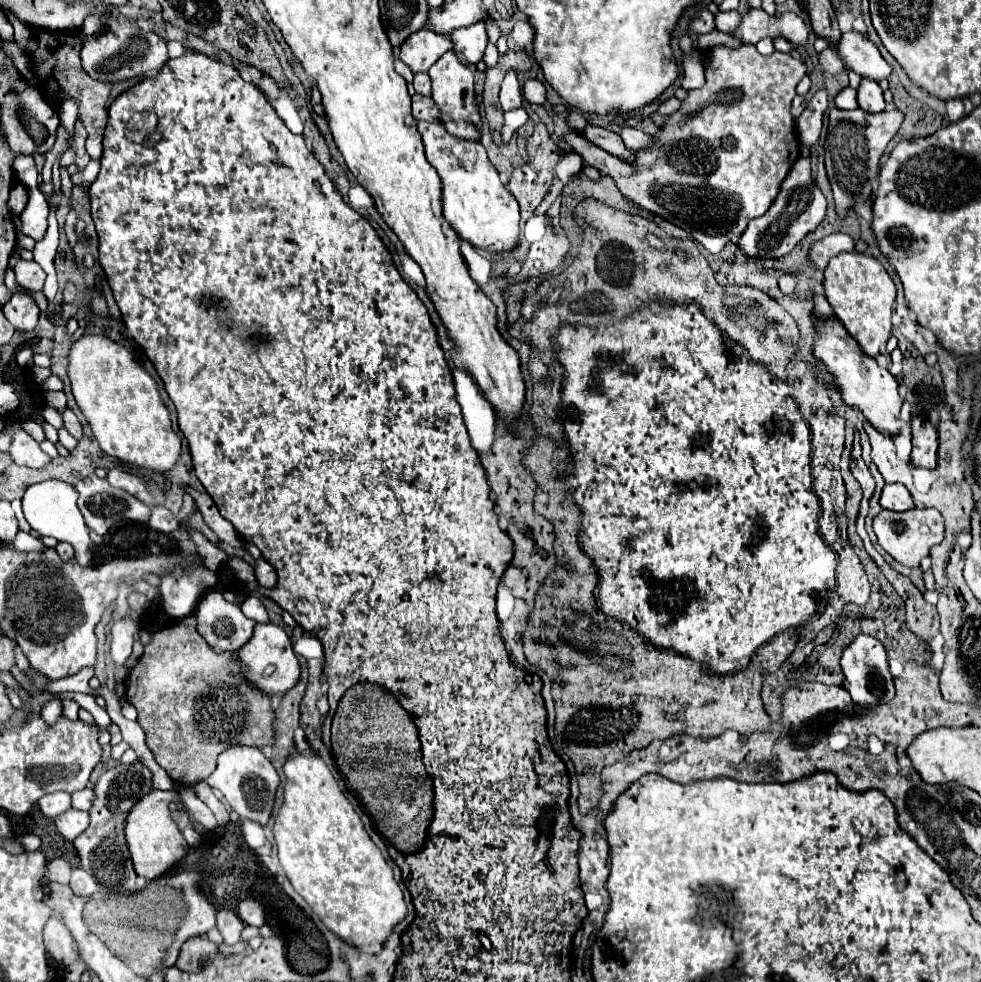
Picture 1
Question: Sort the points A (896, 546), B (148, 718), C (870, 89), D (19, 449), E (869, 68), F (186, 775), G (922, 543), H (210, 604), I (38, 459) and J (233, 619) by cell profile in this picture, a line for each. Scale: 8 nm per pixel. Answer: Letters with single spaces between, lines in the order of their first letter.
A G
B F
C
D I
E
H J

